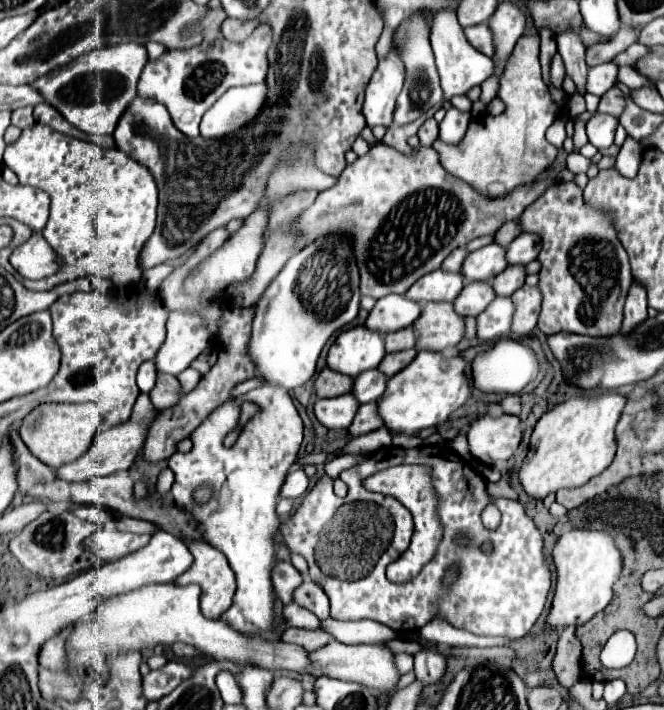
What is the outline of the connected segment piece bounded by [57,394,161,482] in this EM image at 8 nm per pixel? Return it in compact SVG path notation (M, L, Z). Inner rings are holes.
M139 394L137 402L133 406L131 418L125 424L113 426L113 428L109 428L105 432L97 432L91 448L87 450L87 454L77 458L75 462L69 462L69 464L57 468L57 476L65 478L69 482L83 482L83 480L89 480L89 478L95 478L95 476L109 476L109 474L119 472L119 470L129 470L133 466L139 450L143 448L145 440L149 438L151 426L157 422L159 414L161 412L151 404L149 396L147 394Z

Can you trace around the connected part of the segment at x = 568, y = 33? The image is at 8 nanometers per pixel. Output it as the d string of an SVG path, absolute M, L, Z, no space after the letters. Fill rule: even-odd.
M565 30L563 34L557 36L557 46L559 46L559 54L563 56L565 62L565 70L567 74L573 78L575 86L579 88L579 94L583 92L583 78L587 74L587 64L585 64L585 44L579 38L579 34L575 30Z

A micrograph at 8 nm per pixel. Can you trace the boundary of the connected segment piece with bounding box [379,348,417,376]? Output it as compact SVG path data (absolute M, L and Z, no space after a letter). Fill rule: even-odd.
M403 350L403 352L391 352L383 358L383 362L379 364L379 370L383 370L383 374L387 376L395 376L399 370L403 370L413 358L415 358L417 350Z

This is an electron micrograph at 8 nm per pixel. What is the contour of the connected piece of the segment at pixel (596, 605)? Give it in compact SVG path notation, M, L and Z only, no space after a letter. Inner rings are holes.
M573 528L557 540L553 548L553 562L557 566L557 590L547 622L561 632L565 626L585 624L611 602L613 586L623 570L623 554L611 534Z

